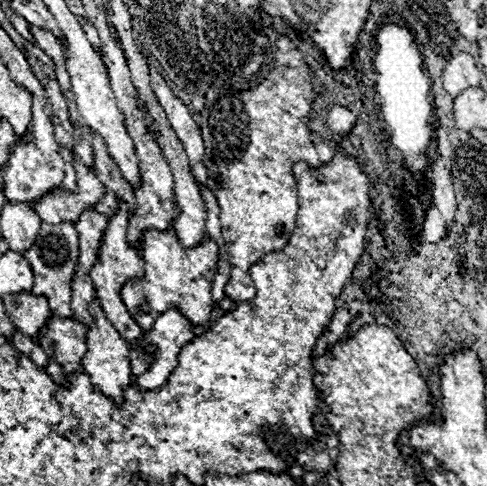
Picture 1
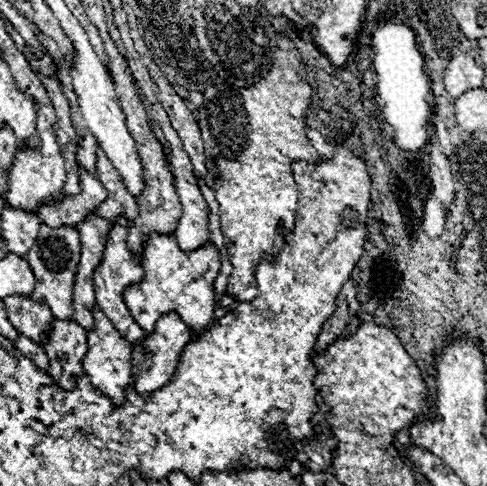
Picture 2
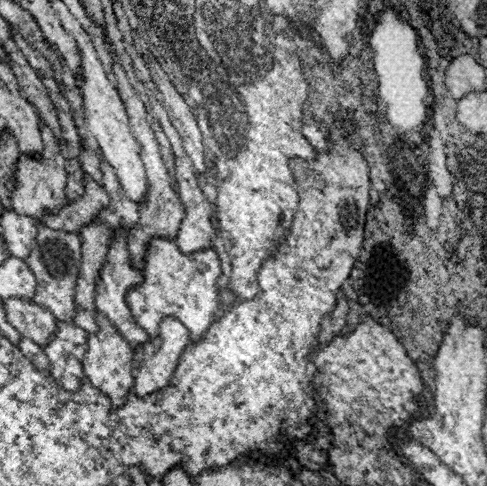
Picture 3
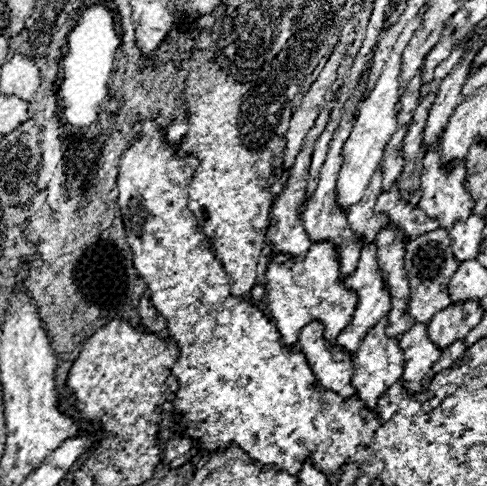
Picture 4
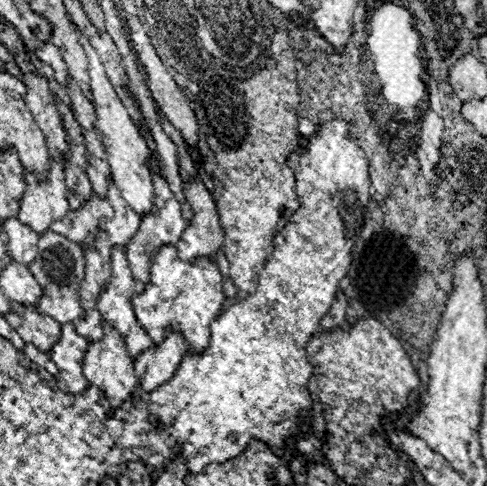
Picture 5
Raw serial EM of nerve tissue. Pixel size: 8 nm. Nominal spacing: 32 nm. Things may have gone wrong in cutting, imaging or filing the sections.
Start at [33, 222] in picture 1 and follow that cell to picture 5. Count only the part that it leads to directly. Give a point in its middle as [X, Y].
[23, 240]

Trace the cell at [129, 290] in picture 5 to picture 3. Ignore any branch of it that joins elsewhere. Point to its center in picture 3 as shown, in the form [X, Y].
[118, 276]

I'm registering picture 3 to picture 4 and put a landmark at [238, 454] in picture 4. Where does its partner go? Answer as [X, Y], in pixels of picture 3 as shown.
[248, 454]

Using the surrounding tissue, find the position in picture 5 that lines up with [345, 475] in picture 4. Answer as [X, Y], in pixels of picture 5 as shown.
[141, 475]

